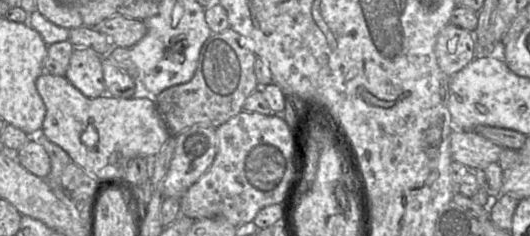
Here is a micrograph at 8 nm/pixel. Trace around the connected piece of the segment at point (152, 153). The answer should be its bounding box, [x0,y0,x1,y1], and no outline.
[36,72,170,179]

